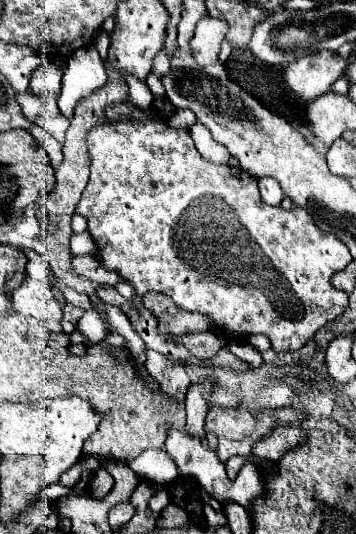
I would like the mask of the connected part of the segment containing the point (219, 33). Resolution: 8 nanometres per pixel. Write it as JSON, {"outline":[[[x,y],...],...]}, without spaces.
{"outline":[[[205,17],[203,21],[199,21],[195,35],[189,41],[191,55],[199,67],[209,67],[217,61],[217,53],[221,43],[225,41],[225,35],[227,35],[225,21],[213,17]]]}

